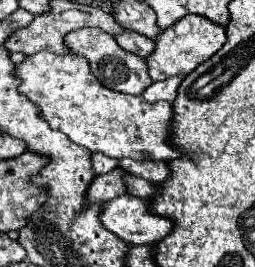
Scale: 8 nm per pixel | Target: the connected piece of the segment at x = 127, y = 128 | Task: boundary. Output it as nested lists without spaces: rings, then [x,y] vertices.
[[[38,52],[30,58],[26,56],[26,60],[16,66],[16,74],[22,78],[18,90],[40,108],[40,116],[50,124],[50,128],[64,132],[72,142],[82,144],[90,152],[102,152],[118,160],[132,158],[168,162],[182,158],[182,152],[170,142],[174,118],[172,104],[152,104],[142,96],[106,90],[82,56]]]

